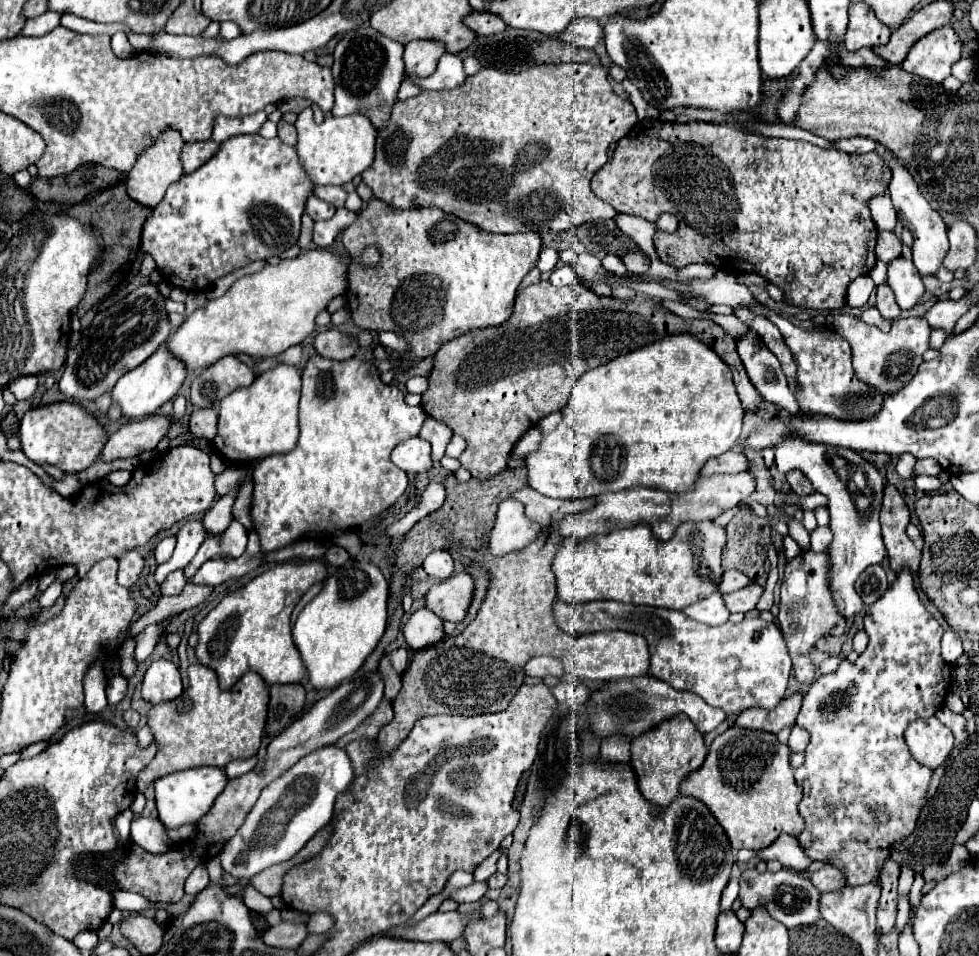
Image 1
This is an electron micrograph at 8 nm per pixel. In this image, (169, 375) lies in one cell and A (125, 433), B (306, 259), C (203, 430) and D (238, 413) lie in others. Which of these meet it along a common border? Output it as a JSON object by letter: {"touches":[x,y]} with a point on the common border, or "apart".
{"A":{"touches":[142,418]},"B":{"touches":[176,358]},"C":"apart","D":"apart"}

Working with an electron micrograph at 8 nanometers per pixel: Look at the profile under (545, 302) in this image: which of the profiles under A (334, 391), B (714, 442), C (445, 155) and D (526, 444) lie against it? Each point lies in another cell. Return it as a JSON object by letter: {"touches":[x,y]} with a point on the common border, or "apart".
{"A":{"touches":[423,410]},"B":{"touches":[653,344]},"C":"apart","D":{"touches":[521,437]}}

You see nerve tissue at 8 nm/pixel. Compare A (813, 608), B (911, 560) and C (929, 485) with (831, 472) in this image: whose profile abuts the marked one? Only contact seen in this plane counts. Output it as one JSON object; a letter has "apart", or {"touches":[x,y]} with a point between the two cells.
{"A":{"touches":[829,589]},"B":{"touches":[879,520]},"C":"apart"}

